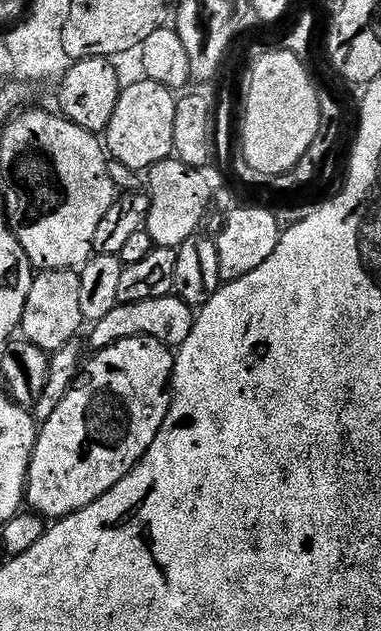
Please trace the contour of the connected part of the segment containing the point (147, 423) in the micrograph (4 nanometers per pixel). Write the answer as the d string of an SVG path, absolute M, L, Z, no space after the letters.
M154 337L123 339L106 349L98 349L85 365L85 370L73 381L65 398L53 409L53 414L40 426L33 458L29 464L27 505L32 512L46 519L60 519L77 513L95 503L123 475L127 475L147 455L147 447L155 443L163 419L167 419L171 400L171 382L175 353Z

